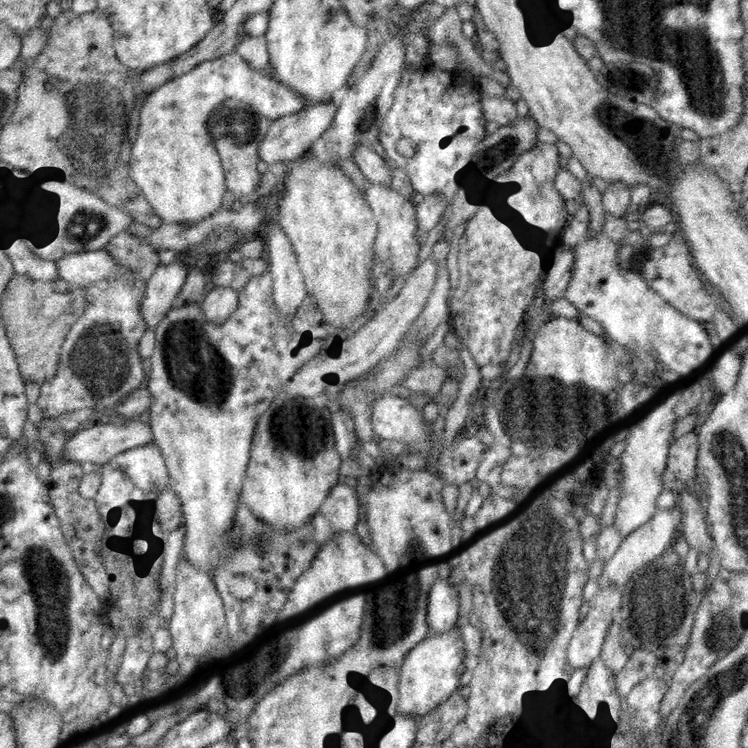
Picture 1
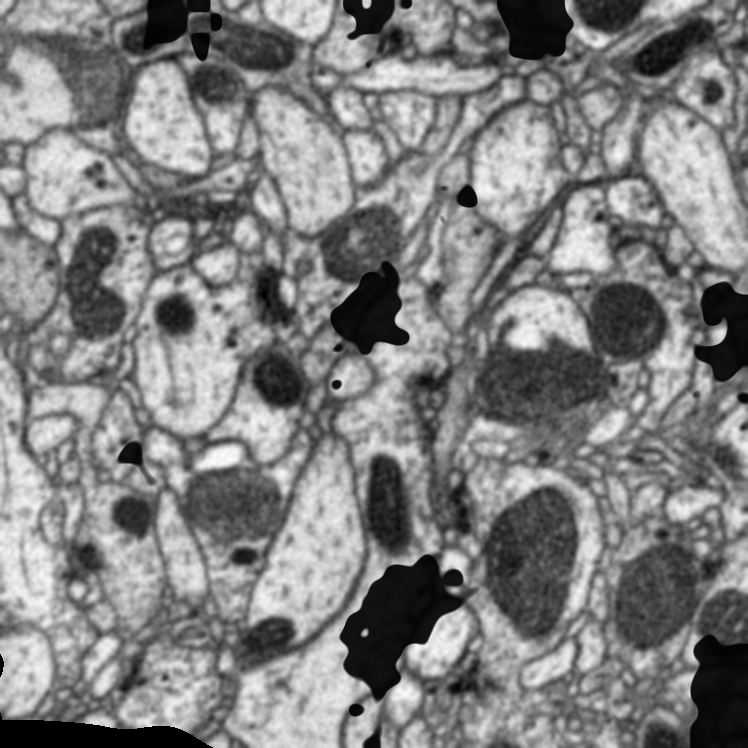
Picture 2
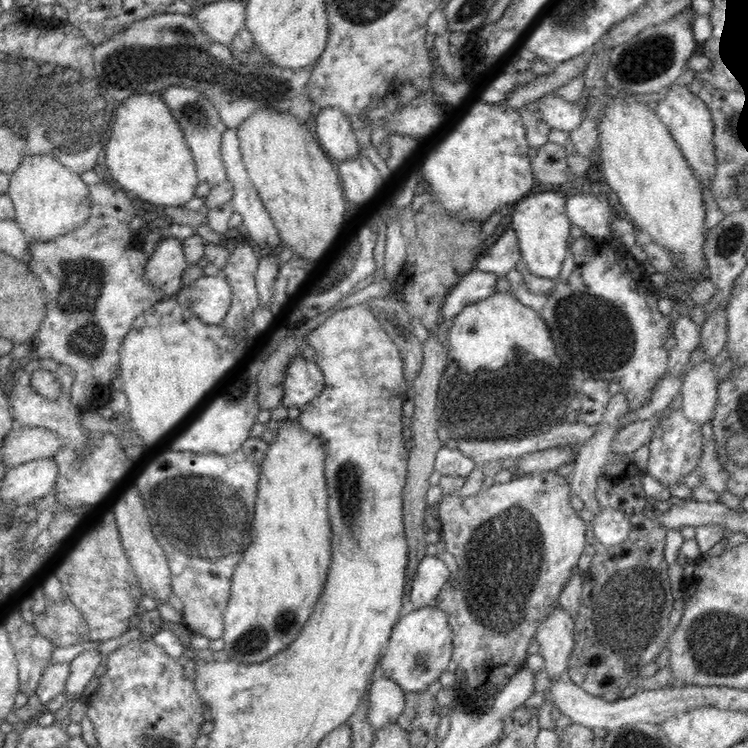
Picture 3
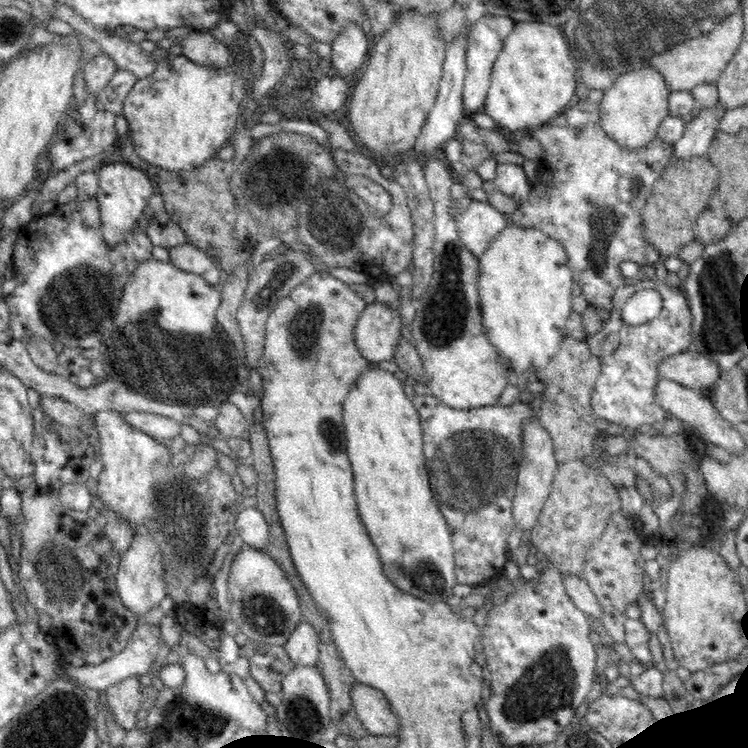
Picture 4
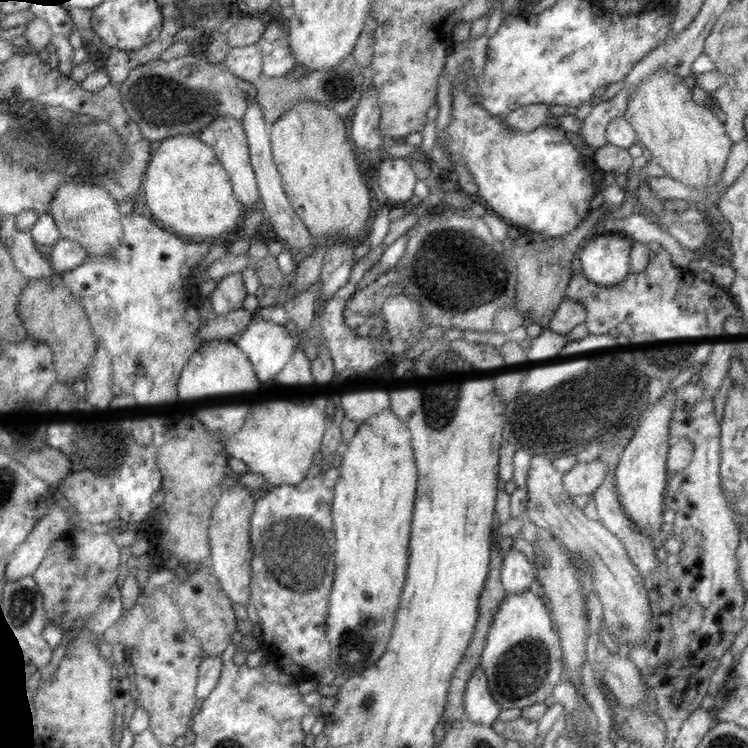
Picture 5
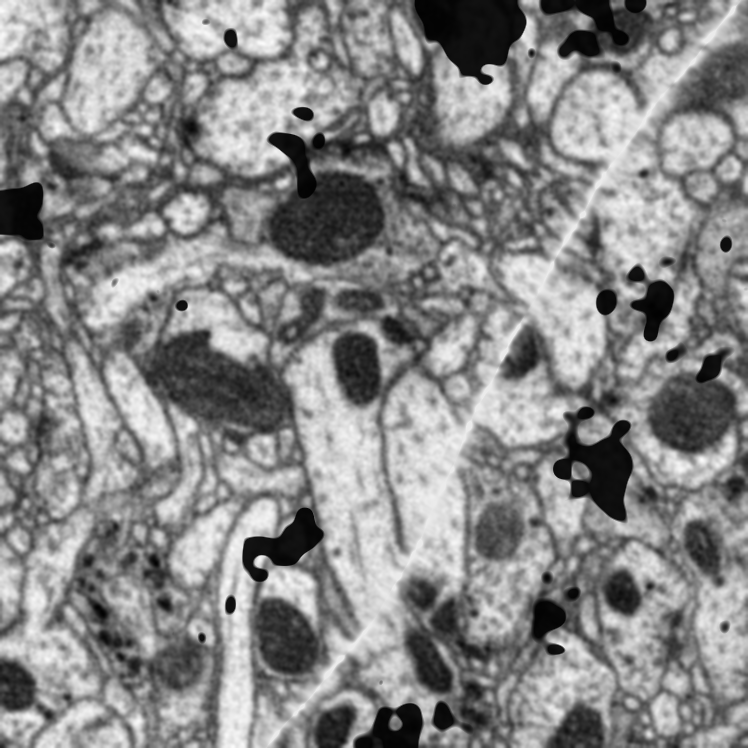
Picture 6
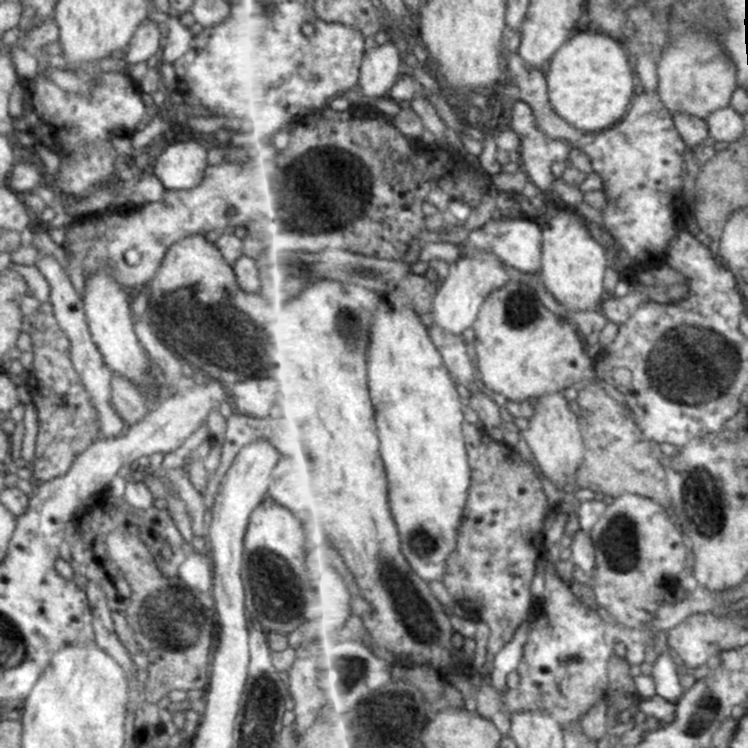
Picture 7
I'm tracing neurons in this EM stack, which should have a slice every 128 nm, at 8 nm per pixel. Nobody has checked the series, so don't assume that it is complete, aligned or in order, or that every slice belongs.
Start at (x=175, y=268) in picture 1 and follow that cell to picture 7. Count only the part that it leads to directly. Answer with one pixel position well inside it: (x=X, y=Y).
(x=537, y=152)

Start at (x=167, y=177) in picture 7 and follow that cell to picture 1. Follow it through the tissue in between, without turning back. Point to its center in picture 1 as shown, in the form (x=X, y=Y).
(x=629, y=311)

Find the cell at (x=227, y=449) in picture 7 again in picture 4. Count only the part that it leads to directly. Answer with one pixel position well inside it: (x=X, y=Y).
(x=160, y=428)

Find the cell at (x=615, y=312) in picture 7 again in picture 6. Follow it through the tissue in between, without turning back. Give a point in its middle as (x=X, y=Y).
(x=676, y=328)

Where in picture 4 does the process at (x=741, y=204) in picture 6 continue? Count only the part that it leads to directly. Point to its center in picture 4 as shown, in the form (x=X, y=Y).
(x=669, y=217)

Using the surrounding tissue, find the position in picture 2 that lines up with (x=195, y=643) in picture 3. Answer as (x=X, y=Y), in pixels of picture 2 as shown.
(x=223, y=625)

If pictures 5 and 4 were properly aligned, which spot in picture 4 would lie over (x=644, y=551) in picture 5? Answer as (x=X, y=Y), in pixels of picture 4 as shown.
(x=123, y=505)

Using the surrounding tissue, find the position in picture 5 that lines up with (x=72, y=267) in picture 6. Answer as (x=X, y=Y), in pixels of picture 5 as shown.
(x=717, y=305)

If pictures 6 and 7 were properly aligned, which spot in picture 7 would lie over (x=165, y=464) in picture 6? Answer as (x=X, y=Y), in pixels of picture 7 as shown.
(x=156, y=420)

